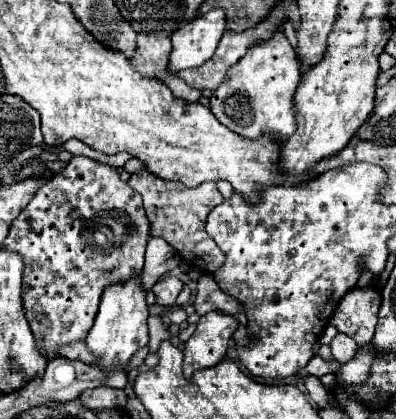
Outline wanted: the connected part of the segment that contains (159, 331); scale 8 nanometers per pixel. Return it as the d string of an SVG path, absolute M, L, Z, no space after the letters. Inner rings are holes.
M158 315L150 316L148 318L149 328L149 343L148 348L150 353L156 353L159 349L161 341L170 339L171 335L169 329L167 329Z

